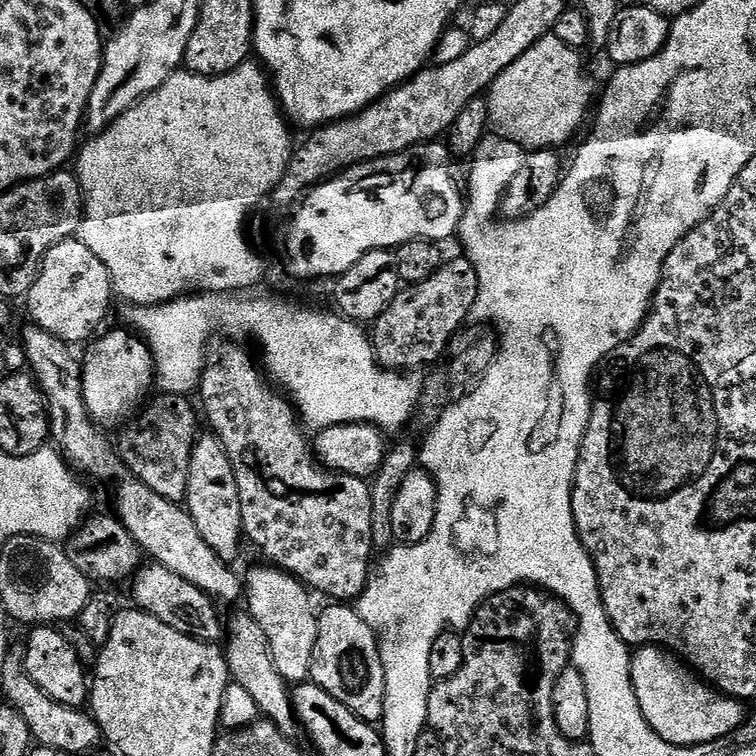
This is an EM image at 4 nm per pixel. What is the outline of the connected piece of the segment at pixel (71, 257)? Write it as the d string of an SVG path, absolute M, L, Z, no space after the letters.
M79 238L58 242L44 255L38 278L34 286L30 286L26 297L28 312L32 315L31 323L35 327L46 330L48 334L54 334L54 338L70 346L77 346L76 344L80 343L83 345L101 331L100 323L107 318L108 311L112 308L112 300L114 301L114 293L110 270L106 270L102 258L98 258L98 254L94 254L94 250L90 250L90 246L86 246Z

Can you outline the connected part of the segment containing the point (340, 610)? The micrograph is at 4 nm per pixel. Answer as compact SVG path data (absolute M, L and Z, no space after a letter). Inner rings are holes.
M344 602L329 605L318 616L318 642L314 646L311 683L338 698L346 710L367 724L379 725L384 718L386 698L386 674L380 657L380 641L375 630L357 614L355 607Z

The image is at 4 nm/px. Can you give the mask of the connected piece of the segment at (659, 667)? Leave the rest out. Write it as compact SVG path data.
M640 646L635 649L632 658L632 685L646 722L662 739L676 744L679 748L693 748L695 744L712 746L716 744L715 740L727 741L729 737L736 735L746 719L745 705L741 701L716 691L711 684L689 668L681 657L659 646Z

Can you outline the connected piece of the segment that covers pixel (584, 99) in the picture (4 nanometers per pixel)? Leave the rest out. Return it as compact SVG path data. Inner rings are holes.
M555 34L543 36L538 43L530 46L530 50L526 50L526 54L518 58L518 62L511 64L486 93L488 119L495 135L521 144L526 150L560 148L560 145L572 139L596 96L594 82L588 76L580 56L581 53L577 49L566 46Z

